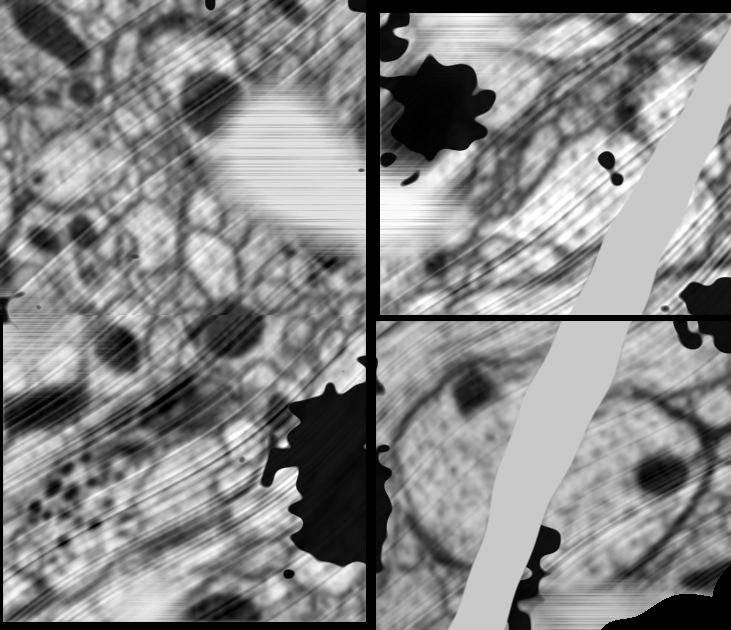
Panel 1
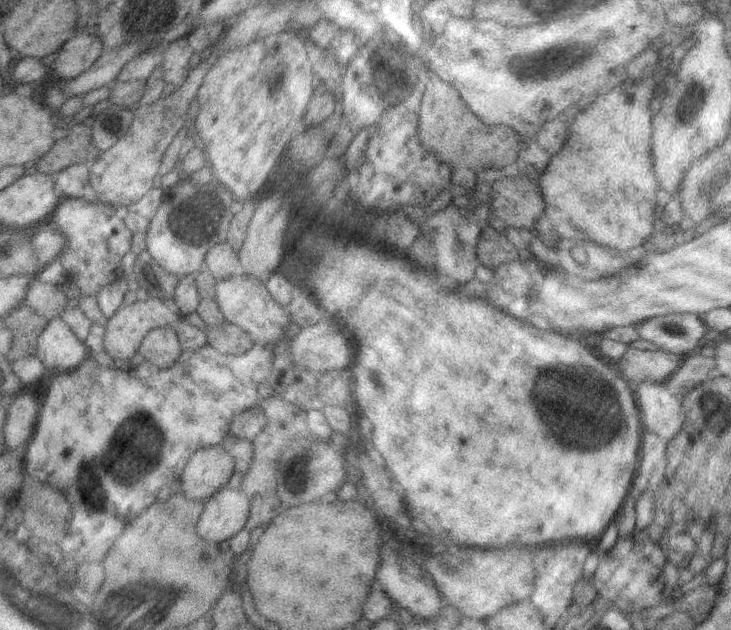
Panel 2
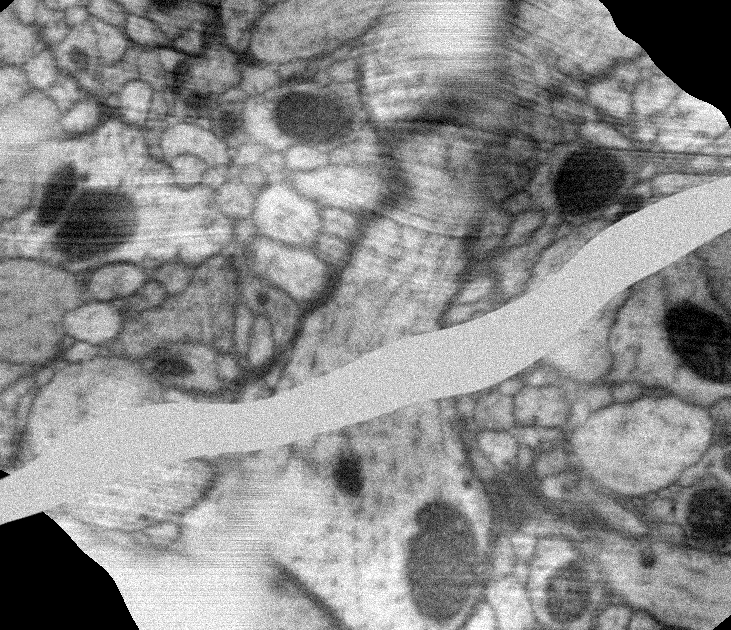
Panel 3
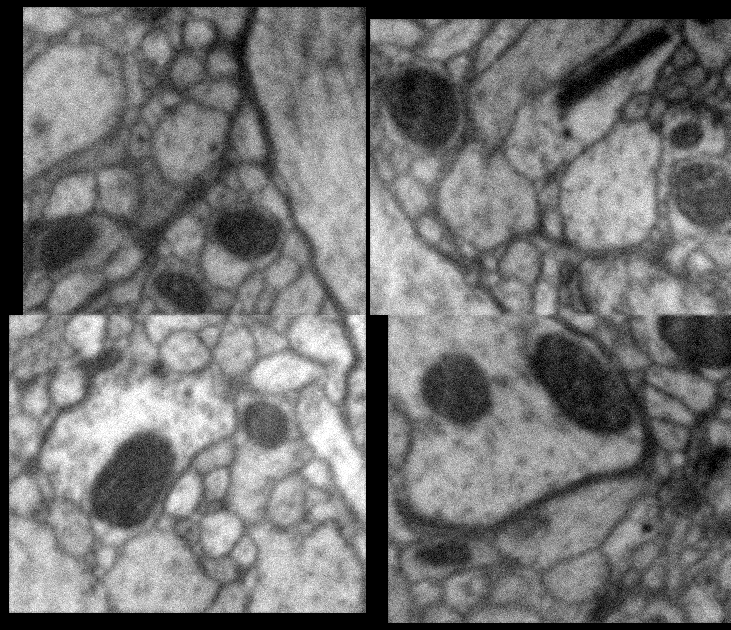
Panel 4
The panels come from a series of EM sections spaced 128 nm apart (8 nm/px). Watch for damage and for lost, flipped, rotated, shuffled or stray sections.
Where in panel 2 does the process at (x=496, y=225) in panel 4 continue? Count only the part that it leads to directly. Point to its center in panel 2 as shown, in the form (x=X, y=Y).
(x=460, y=139)

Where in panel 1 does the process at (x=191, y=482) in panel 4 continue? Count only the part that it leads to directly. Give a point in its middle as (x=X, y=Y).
(x=245, y=438)

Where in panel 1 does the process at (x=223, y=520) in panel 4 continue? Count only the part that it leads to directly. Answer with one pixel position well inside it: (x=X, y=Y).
(x=237, y=479)

